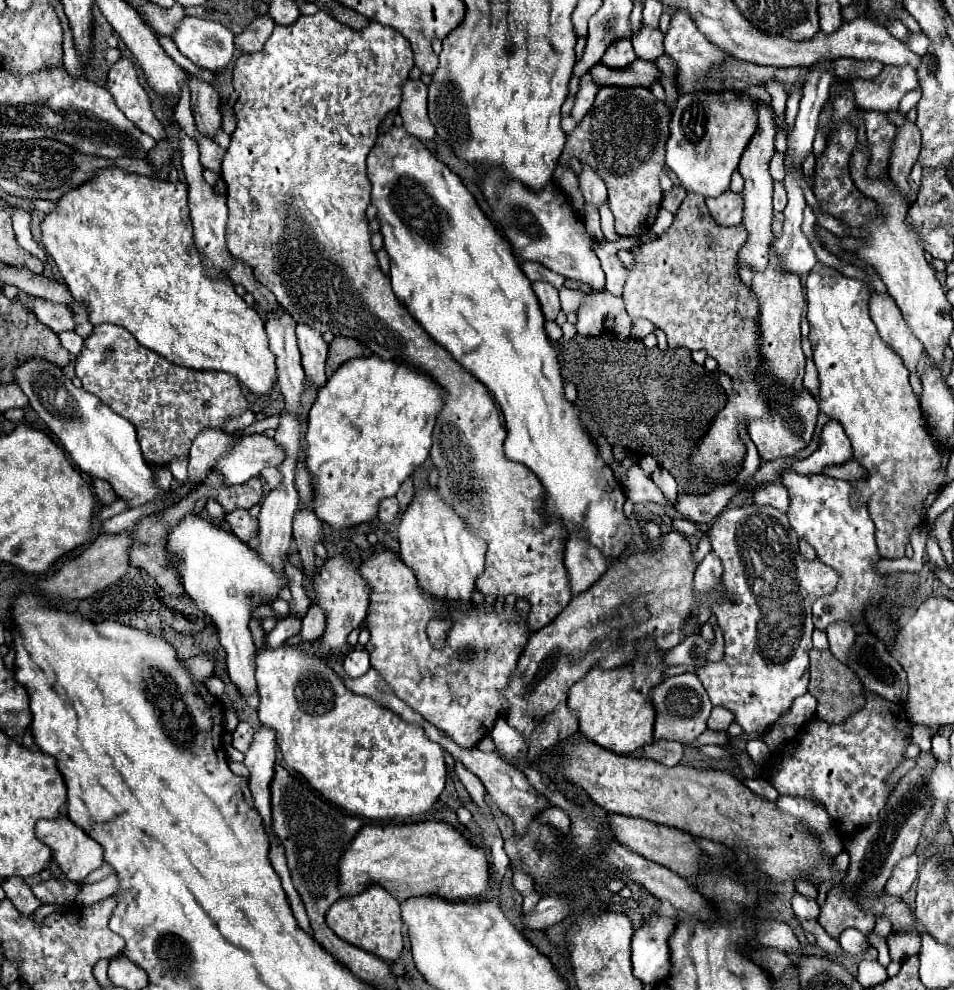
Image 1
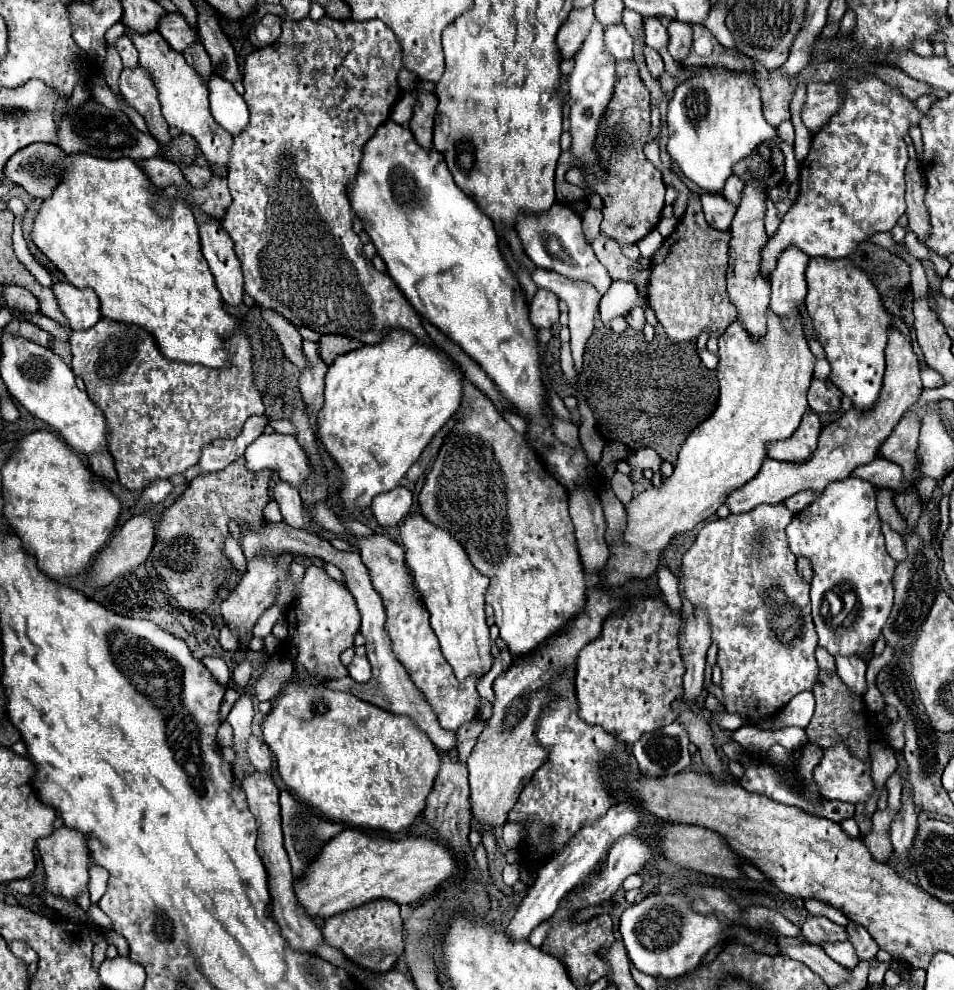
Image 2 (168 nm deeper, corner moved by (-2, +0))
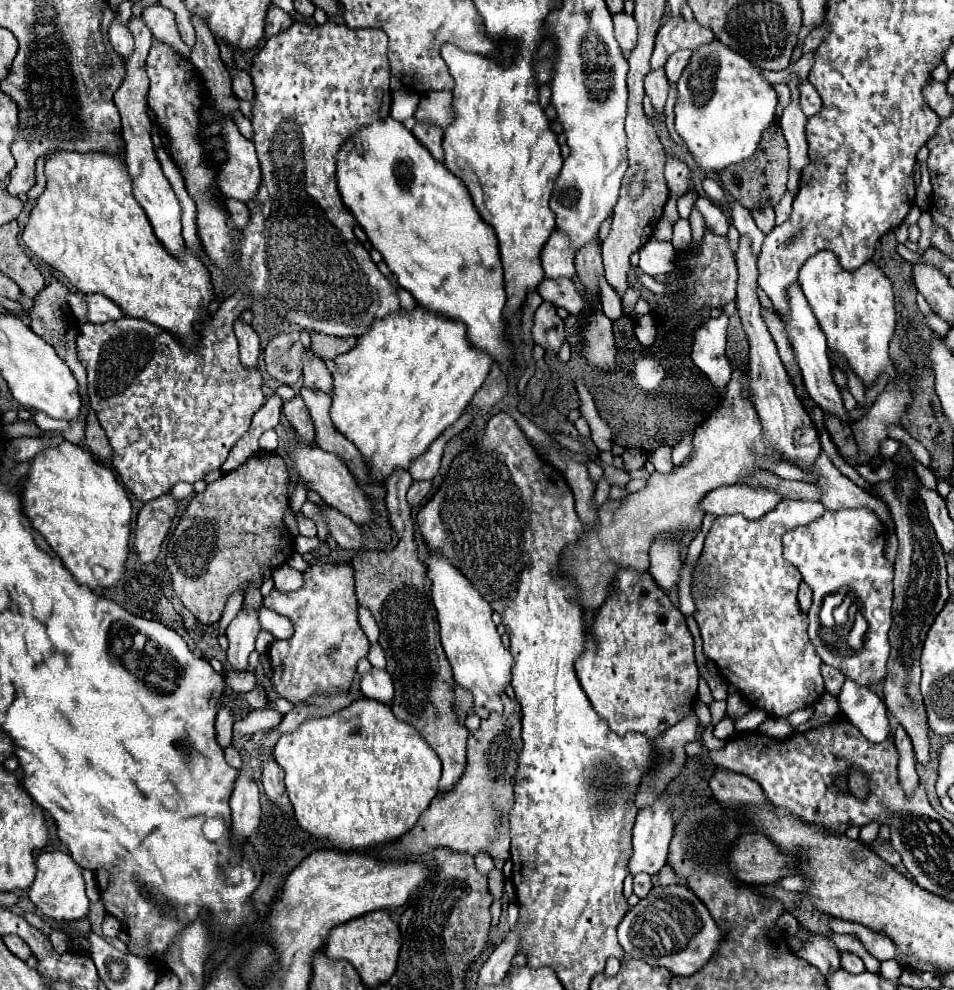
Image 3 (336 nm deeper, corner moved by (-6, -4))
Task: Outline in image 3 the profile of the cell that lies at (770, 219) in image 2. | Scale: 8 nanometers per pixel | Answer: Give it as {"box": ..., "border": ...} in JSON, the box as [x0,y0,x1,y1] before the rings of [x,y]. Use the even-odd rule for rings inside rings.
{"box":[752,207,774,233],"border":[[[764,207],[764,209],[752,209],[752,217],[756,221],[756,225],[760,227],[762,233],[770,233],[774,227],[774,209],[772,207]]]}

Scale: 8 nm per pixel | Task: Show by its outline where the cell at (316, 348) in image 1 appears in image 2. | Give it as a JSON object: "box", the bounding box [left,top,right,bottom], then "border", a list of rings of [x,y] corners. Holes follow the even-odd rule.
{"box":[300,341,326,429],"border":[[[304,341],[304,355],[308,359],[308,367],[300,373],[300,393],[306,399],[306,405],[310,407],[310,419],[312,427],[316,429],[316,415],[322,409],[324,403],[324,377],[326,377],[326,363],[320,359],[318,343]]]}

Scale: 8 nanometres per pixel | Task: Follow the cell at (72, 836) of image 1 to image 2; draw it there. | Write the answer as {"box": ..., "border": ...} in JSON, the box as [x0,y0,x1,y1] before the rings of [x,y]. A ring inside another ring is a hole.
{"box":[36,827,90,901],"border":[[[60,827],[52,835],[42,837],[36,841],[36,847],[40,851],[40,859],[46,869],[46,891],[52,891],[56,895],[62,895],[70,901],[76,899],[80,889],[88,885],[88,869],[90,869],[90,849],[86,835],[82,835],[76,829],[70,827]]]}

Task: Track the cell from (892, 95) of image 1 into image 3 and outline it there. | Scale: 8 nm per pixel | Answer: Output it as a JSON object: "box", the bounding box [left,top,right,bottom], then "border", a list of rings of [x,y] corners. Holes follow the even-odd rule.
{"box":[798,81,822,117],"border":[[[802,81],[798,85],[798,91],[800,91],[800,109],[804,111],[806,117],[812,117],[816,115],[820,109],[822,109],[822,99],[820,95],[814,91],[814,87],[808,83],[808,81]]]}

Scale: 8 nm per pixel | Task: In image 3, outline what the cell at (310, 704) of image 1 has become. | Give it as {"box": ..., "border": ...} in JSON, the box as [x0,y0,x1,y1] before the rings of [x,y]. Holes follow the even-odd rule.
{"box":[274,699,440,851],"border":[[[358,699],[352,705],[348,705],[335,712],[328,717],[311,718],[302,723],[294,733],[282,735],[280,741],[274,747],[274,761],[284,769],[286,773],[286,789],[290,795],[290,801],[294,805],[294,815],[298,825],[308,831],[312,837],[316,839],[324,839],[332,845],[332,849],[338,851],[352,851],[352,849],[362,849],[362,847],[370,847],[376,843],[384,843],[384,841],[396,841],[400,839],[404,833],[412,831],[420,819],[420,815],[428,809],[430,801],[436,797],[438,793],[438,781],[440,781],[440,759],[434,755],[434,751],[428,747],[428,743],[406,723],[398,721],[394,717],[394,713],[390,711],[390,707],[386,707],[384,703],[378,703],[374,699]]]}

